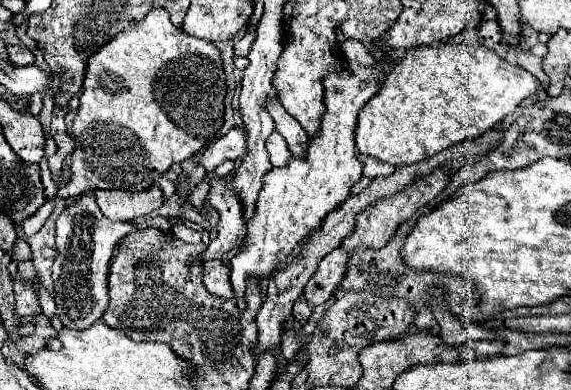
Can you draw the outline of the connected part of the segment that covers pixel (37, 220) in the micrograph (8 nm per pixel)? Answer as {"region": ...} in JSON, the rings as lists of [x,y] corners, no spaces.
{"region":[[[54,201],[46,202],[32,216],[22,222],[22,228],[27,237],[35,235],[45,224],[54,208]]]}

